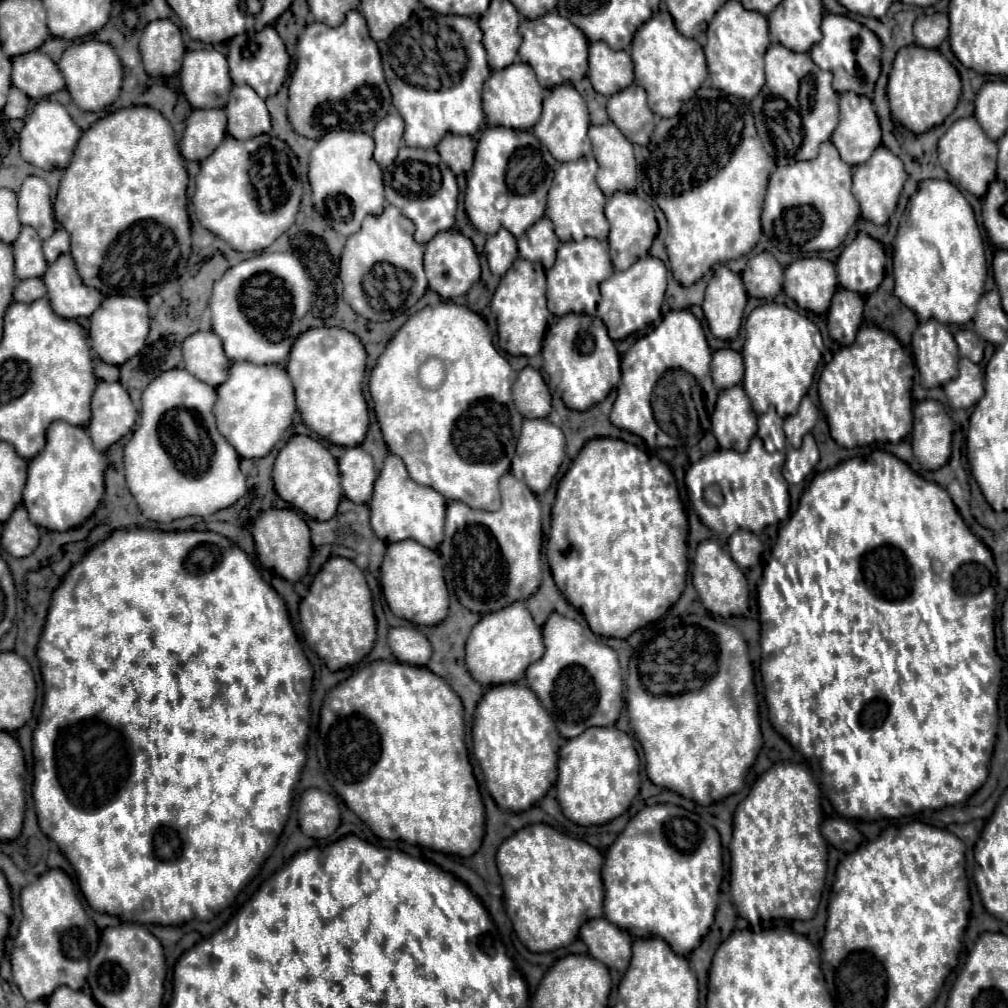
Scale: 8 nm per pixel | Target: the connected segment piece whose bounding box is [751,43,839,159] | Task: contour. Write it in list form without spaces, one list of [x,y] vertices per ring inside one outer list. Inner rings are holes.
[[[773,43],[767,49],[765,73],[767,81],[759,95],[751,101],[751,111],[759,111],[759,123],[755,123],[755,127],[763,149],[773,159],[815,159],[819,145],[829,141],[839,121],[839,93],[835,93],[831,87],[831,73],[817,67],[807,53],[795,53],[779,43]],[[763,99],[783,99],[783,103],[787,103],[787,107],[799,115],[799,123],[803,123],[803,127],[799,127],[799,139],[795,139],[795,147],[787,147],[787,143],[775,143],[775,139],[767,135],[767,123],[763,123]]]

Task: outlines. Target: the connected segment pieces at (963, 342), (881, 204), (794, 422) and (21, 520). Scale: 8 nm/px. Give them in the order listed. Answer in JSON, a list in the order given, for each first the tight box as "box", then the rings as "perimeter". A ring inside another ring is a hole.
[{"box":[955,329,985,363],"perimeter":[[[961,329],[959,333],[955,333],[955,341],[959,345],[959,353],[961,357],[971,359],[973,363],[979,363],[983,359],[983,347],[985,341],[979,339],[979,335],[975,331],[969,329]]]},{"box":[853,145,907,225],"perimeter":[[[879,145],[867,163],[861,163],[853,169],[853,195],[861,205],[861,215],[875,225],[887,223],[889,215],[893,213],[899,201],[905,179],[907,173],[903,169],[901,159],[895,153],[891,153],[885,145]]]},{"box":[785,395,819,447],"perimeter":[[[805,395],[801,405],[799,405],[799,411],[795,415],[789,415],[785,417],[785,435],[787,435],[787,441],[789,445],[793,447],[799,447],[801,441],[803,441],[803,435],[809,433],[813,429],[813,425],[817,423],[817,417],[819,417],[819,411],[817,407],[813,405],[813,401]]]},{"box":[1,505,39,557],"perimeter":[[[19,505],[11,519],[3,527],[3,537],[1,537],[1,547],[13,555],[13,557],[27,557],[39,543],[39,533],[37,525],[29,521],[27,509]]]}]

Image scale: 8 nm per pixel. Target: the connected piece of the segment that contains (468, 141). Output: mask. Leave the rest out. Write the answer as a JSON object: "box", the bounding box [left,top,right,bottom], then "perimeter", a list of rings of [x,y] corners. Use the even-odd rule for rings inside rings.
{"box":[437,135,477,175],"perimeter":[[[445,135],[441,139],[441,143],[437,145],[437,153],[443,159],[443,163],[447,163],[447,167],[451,167],[451,171],[455,175],[461,175],[471,169],[473,157],[475,157],[475,147],[477,147],[475,137]]]}

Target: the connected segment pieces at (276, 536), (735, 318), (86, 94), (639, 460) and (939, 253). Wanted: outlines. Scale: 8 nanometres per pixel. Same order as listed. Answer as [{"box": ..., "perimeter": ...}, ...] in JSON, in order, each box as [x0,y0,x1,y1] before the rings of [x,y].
[{"box":[251,509,313,583],"perimeter":[[[265,509],[251,523],[251,535],[255,541],[255,549],[263,567],[273,569],[279,577],[295,583],[299,581],[309,567],[309,557],[313,551],[309,527],[307,523],[291,509]]]},{"box":[703,265,747,339],"perimeter":[[[719,265],[707,285],[703,313],[717,339],[735,339],[743,321],[747,293],[743,281],[729,267]]]},{"box":[57,39,123,111],"perimeter":[[[87,39],[75,45],[69,45],[61,61],[57,63],[59,71],[65,77],[67,91],[71,93],[73,103],[83,109],[83,111],[101,111],[107,105],[111,105],[121,89],[121,77],[123,77],[123,65],[115,53],[115,49],[109,43],[97,41],[97,39]]]},{"box":[547,437,689,639],"perimeter":[[[609,437],[591,439],[579,451],[579,455],[571,463],[565,477],[559,481],[557,497],[555,497],[555,503],[553,503],[553,509],[551,509],[551,517],[553,517],[553,525],[551,525],[551,533],[549,533],[549,541],[547,541],[547,559],[549,559],[551,571],[553,571],[553,579],[559,587],[559,591],[565,595],[565,599],[585,615],[589,627],[597,635],[621,637],[621,639],[629,637],[639,627],[663,617],[671,609],[671,605],[679,599],[679,595],[683,593],[685,579],[687,579],[687,555],[685,553],[687,553],[687,536],[689,533],[688,514],[682,502],[679,501],[677,483],[675,483],[675,477],[673,477],[671,469],[661,459],[657,459],[655,455],[653,455],[653,461],[651,461],[651,457],[645,451],[641,451],[635,445],[625,443],[621,439],[609,439]]]},{"box":[893,179,987,325],"perimeter":[[[927,179],[919,183],[917,193],[911,195],[907,209],[901,217],[899,231],[893,247],[893,277],[895,277],[895,295],[903,305],[911,307],[919,319],[937,319],[947,325],[961,325],[973,319],[973,309],[983,295],[987,275],[985,251],[981,233],[973,215],[971,205],[961,195],[961,191],[943,179]]]}]

